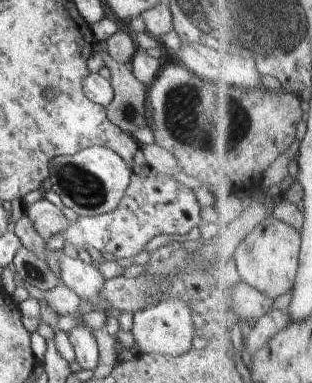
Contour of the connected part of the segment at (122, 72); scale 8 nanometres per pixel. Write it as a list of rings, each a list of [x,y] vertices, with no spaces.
[[[98,42],[93,44],[93,52],[102,56],[106,68],[111,72],[109,81],[113,99],[105,107],[108,120],[133,136],[137,129],[149,125],[146,104],[148,87],[134,76],[132,66],[116,62]]]

